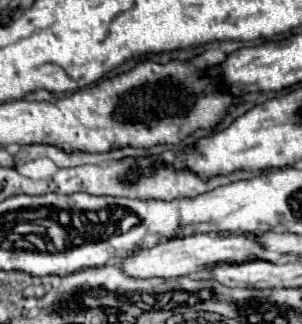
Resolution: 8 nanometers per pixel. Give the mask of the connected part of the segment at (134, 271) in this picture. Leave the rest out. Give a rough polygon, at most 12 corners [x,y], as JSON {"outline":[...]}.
{"outline":[[193,234],[121,260],[131,278],[177,278],[245,262],[261,246],[241,234]]}

